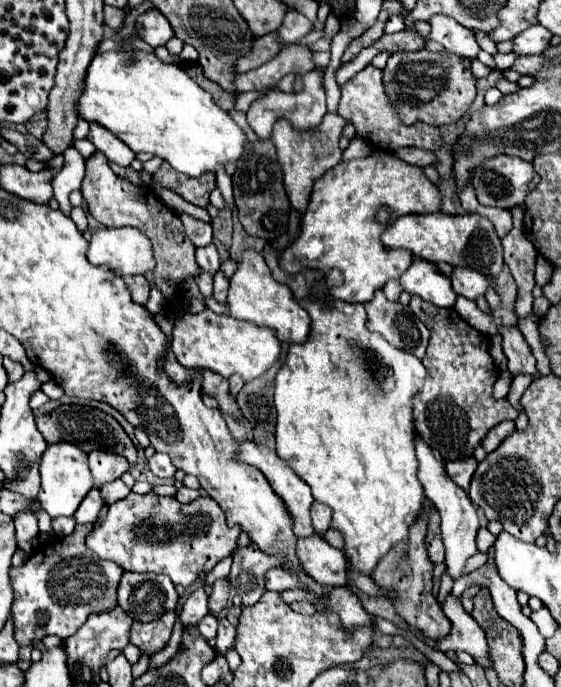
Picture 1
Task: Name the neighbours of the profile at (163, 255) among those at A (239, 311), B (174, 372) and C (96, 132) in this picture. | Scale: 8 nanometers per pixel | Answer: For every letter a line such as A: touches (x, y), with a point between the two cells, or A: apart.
A: apart
B: apart
C: touches (103, 154)

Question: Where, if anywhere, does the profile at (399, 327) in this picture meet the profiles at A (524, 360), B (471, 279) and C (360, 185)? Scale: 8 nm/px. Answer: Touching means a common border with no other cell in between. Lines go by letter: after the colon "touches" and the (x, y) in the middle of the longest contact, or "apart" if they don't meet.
A: apart
B: apart
C: touches (373, 296)

